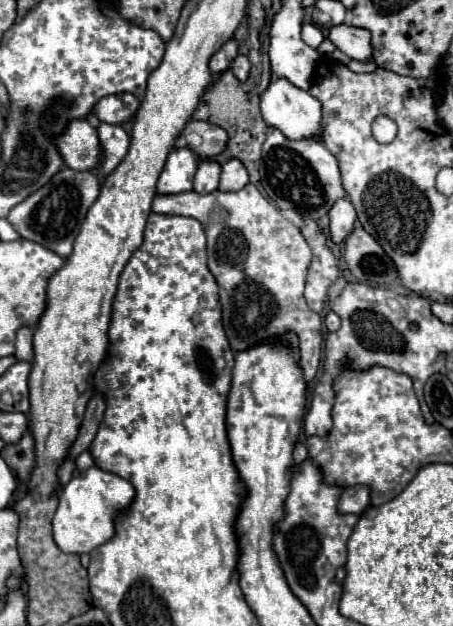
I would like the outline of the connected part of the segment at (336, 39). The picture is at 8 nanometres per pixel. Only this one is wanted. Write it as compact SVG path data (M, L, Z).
M347 23L335 25L329 31L329 41L351 59L357 59L357 61L371 59L371 35L367 29L357 29Z

